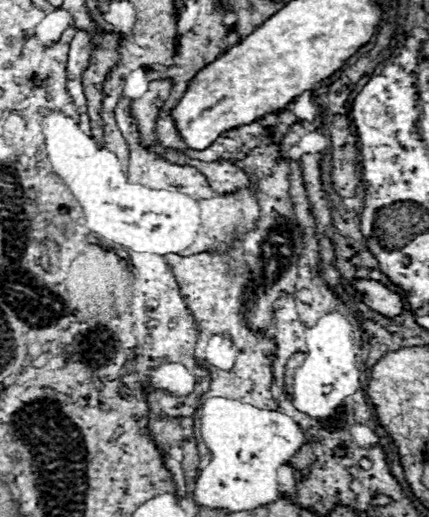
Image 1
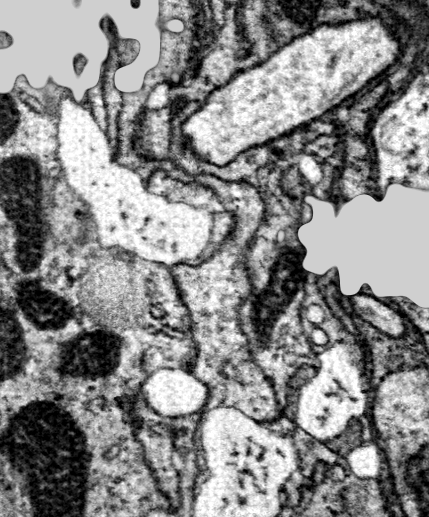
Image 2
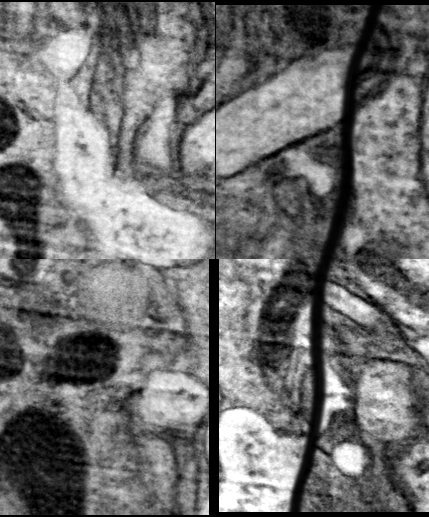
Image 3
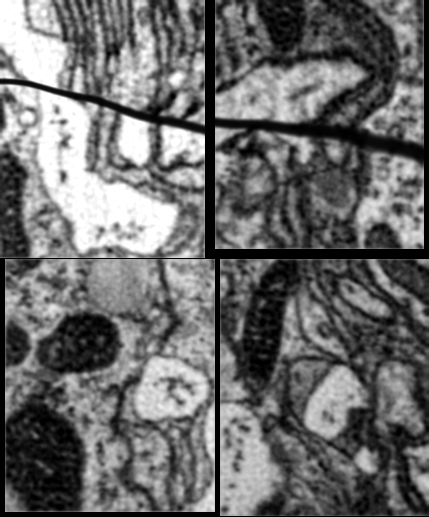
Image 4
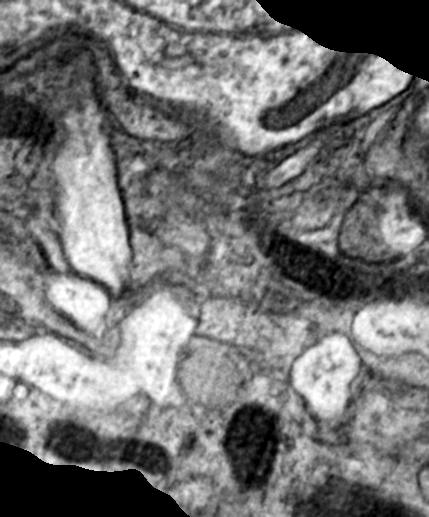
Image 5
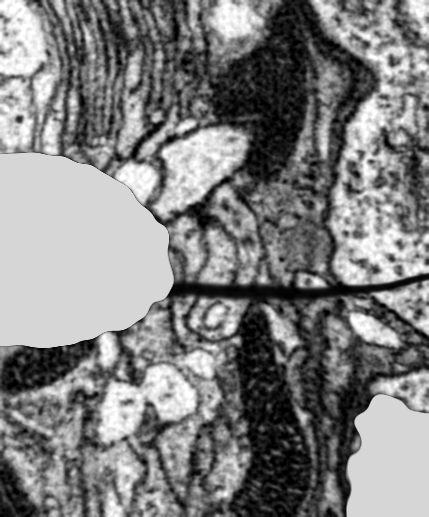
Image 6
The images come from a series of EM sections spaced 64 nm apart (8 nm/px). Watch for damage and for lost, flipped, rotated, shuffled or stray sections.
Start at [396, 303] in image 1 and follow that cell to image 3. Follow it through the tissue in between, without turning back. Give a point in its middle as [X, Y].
[337, 298]

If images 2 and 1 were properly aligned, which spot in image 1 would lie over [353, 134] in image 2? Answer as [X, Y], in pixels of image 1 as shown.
[332, 113]

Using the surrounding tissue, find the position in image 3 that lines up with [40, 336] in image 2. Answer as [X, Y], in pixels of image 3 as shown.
[35, 340]

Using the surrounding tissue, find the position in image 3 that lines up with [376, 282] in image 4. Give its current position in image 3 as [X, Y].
[354, 283]

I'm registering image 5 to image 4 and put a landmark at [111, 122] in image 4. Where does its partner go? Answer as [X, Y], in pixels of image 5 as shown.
[56, 317]

